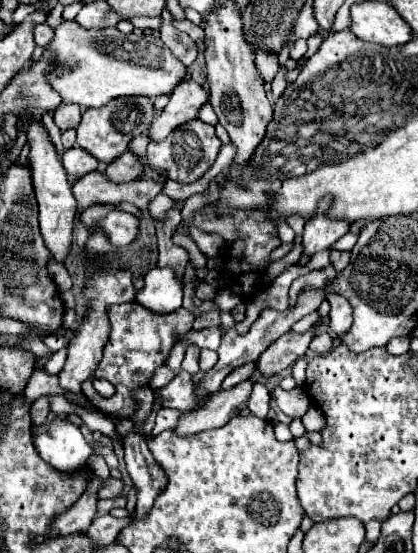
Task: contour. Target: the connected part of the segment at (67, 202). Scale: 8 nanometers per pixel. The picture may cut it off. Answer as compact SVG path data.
M30 121L26 137L28 137L26 145L30 147L30 153L28 153L30 177L32 177L32 187L34 187L36 201L38 201L38 211L40 211L40 215L38 215L40 231L42 231L46 247L50 249L54 259L64 261L64 257L66 257L66 253L70 251L70 245L72 245L72 221L74 221L76 211L78 211L76 199L72 195L68 175L66 175L66 171L60 163L56 147L50 141L50 135L44 129L42 121Z

